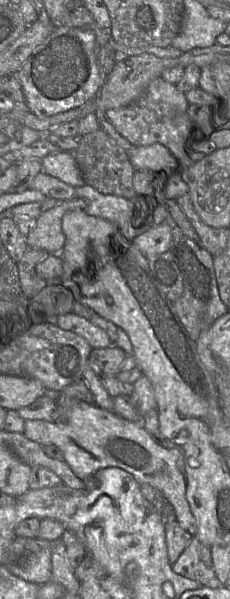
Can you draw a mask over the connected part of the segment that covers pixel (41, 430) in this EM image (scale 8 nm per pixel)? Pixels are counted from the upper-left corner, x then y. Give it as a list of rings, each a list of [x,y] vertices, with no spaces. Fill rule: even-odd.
[[[71,401],[69,408],[65,409],[64,419],[25,420],[24,434],[42,446],[57,446],[63,452],[65,462],[83,481],[90,480],[98,471],[108,467],[127,471],[139,484],[148,484],[160,491],[173,507],[179,526],[195,534],[196,521],[186,499],[186,478],[177,466],[181,451],[161,446],[140,423],[126,420],[96,403]]]

